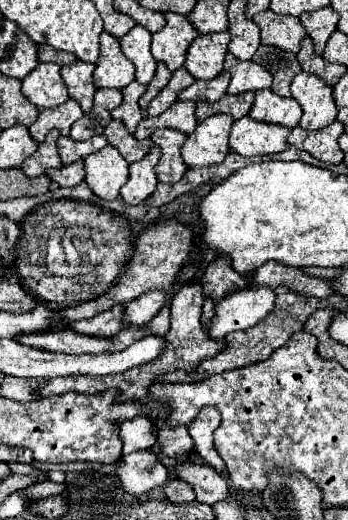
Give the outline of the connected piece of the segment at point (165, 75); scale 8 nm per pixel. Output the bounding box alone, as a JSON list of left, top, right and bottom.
[140,63,172,107]

